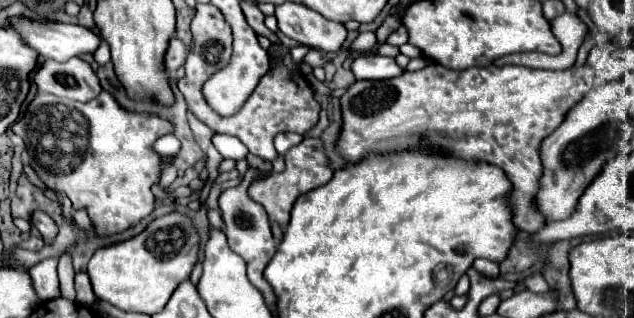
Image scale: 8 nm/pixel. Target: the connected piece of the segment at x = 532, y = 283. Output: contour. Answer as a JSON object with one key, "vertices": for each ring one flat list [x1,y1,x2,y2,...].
{"vertices":[[540,274,528,276,528,278,524,280,524,284,526,284,526,288,528,288,530,292,534,292,534,294,546,294,546,292,550,292,550,286,546,284,546,280,544,280]]}

